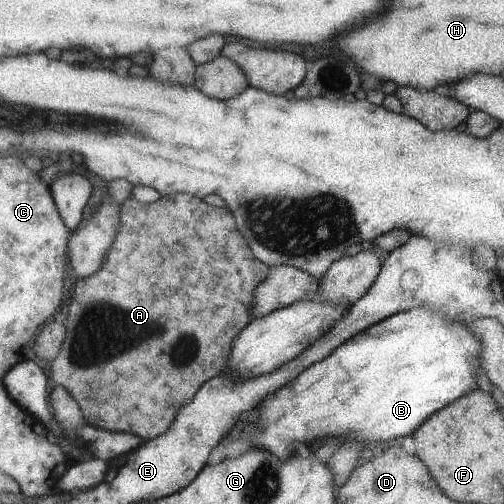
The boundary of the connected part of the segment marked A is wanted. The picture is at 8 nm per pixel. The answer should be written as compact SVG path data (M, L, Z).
M172 194L162 196L154 203L144 203L135 196L129 196L122 202L121 209L122 227L119 230L119 236L115 238L115 248L111 248L109 260L106 260L107 266L105 268L103 266L101 272L95 272L89 278L79 279L81 284L77 286L77 294L73 294L75 300L71 304L71 312L65 324L67 338L65 338L59 356L51 362L51 378L57 385L65 386L71 391L72 396L80 403L89 425L96 425L100 429L108 429L111 432L133 433L143 438L144 441L148 441L169 430L171 423L178 415L179 408L191 402L208 380L228 372L228 362L235 339L253 319L252 306L255 300L255 289L270 275L271 266L255 256L246 236L239 232L235 216L229 208L215 208L207 204L205 200L199 200L191 194Z

